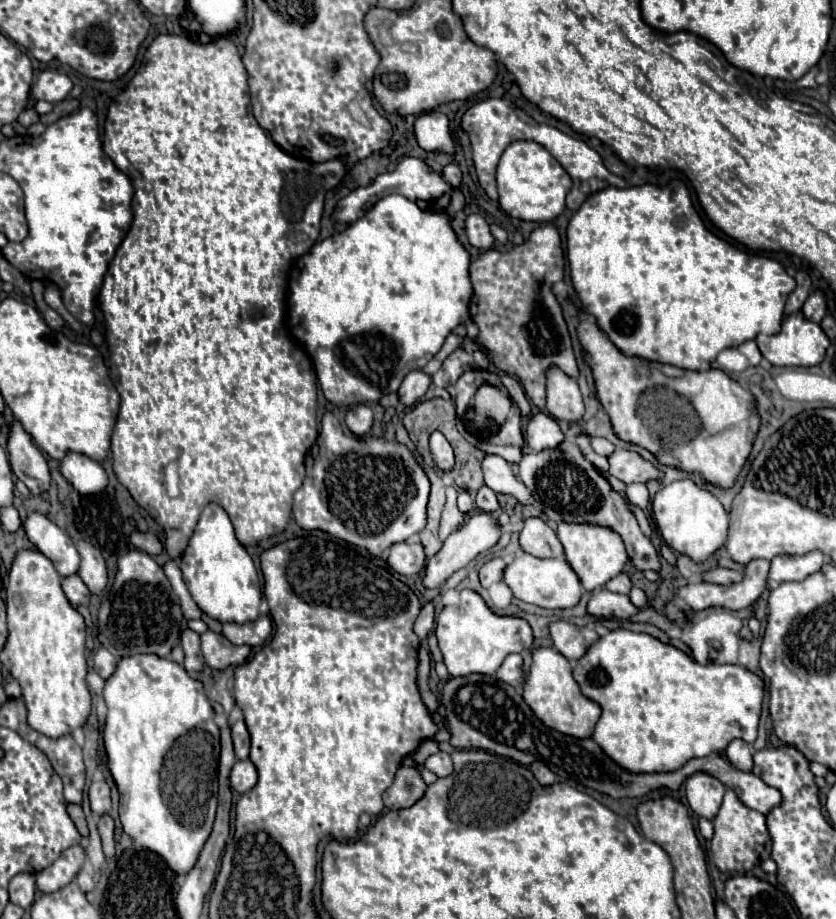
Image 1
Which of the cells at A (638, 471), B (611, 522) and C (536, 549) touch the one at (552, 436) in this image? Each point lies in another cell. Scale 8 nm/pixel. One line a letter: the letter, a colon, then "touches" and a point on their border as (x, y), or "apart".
A: apart
B: touches (548, 448)
C: apart

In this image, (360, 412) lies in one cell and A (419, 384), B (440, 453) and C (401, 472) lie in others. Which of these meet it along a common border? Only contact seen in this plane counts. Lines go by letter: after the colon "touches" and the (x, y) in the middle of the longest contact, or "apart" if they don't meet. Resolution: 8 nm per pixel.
A: apart
B: apart
C: touches (351, 432)

